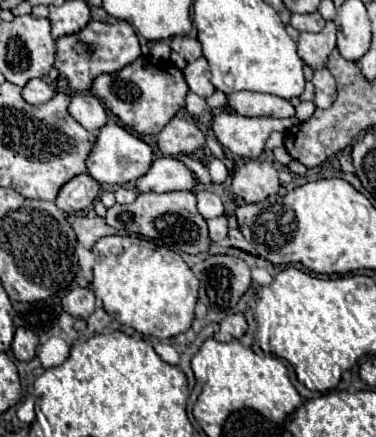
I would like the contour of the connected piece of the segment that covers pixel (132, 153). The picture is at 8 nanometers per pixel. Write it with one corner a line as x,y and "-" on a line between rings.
107,122
101,132
97,134
97,142
93,146
91,156
87,158
87,172
101,184
131,184
135,178
147,174
153,162
153,148
137,138
135,134
127,132
117,122

